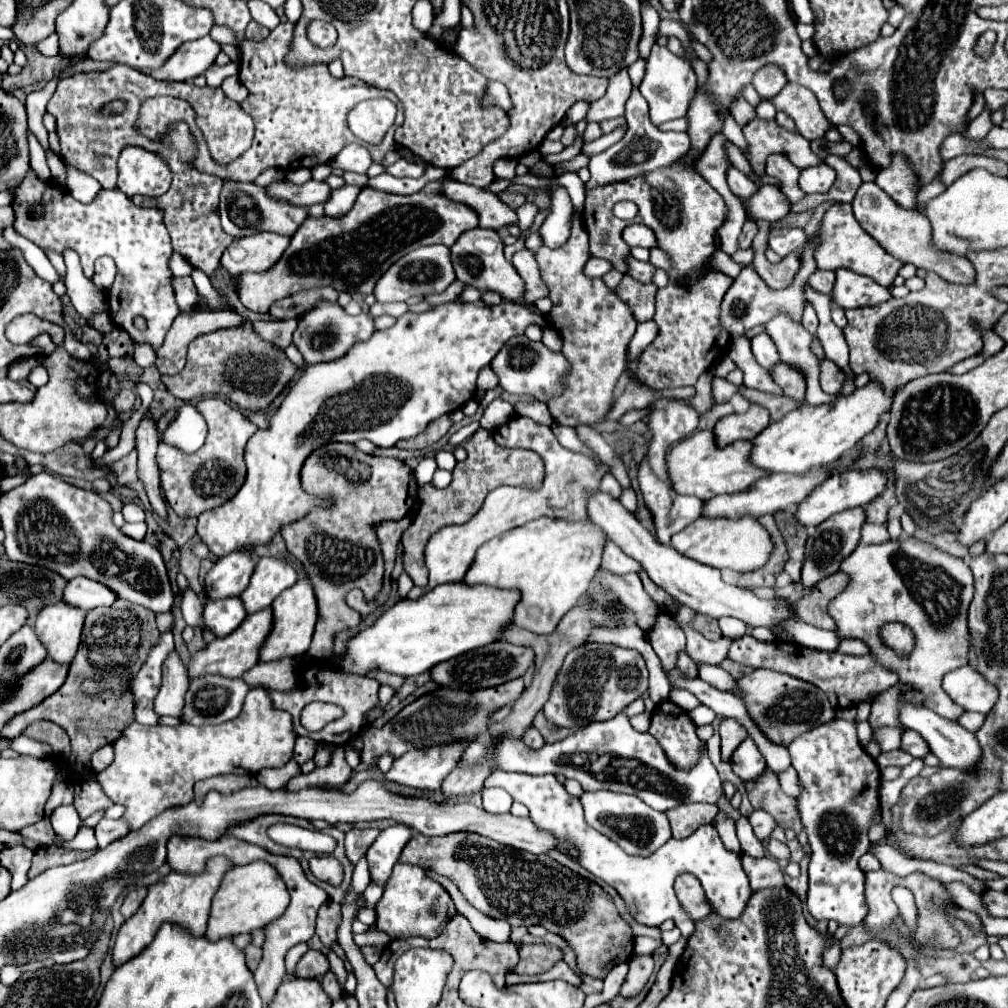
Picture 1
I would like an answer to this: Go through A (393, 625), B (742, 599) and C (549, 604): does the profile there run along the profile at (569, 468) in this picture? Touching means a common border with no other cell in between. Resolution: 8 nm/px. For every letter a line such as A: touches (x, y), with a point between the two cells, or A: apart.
A: touches (443, 583)
B: touches (586, 502)
C: touches (517, 527)

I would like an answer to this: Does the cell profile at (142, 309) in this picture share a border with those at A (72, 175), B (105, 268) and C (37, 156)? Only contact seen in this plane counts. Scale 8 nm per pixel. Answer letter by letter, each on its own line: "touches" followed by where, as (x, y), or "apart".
A: touches (80, 200)
B: touches (114, 263)
C: touches (37, 174)

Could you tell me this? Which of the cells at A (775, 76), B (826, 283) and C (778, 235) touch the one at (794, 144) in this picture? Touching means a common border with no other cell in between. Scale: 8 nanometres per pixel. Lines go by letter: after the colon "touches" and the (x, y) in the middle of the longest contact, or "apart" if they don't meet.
A: apart
B: apart
C: apart

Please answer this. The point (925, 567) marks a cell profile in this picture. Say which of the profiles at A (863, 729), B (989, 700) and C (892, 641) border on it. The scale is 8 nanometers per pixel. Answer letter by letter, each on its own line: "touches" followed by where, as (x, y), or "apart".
A: touches (871, 726)
B: touches (947, 693)
C: touches (890, 648)

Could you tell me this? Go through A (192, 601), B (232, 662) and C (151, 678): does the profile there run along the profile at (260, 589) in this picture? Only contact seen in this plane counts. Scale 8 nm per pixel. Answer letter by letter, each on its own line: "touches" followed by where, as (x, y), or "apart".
A: apart
B: touches (258, 611)
C: apart

